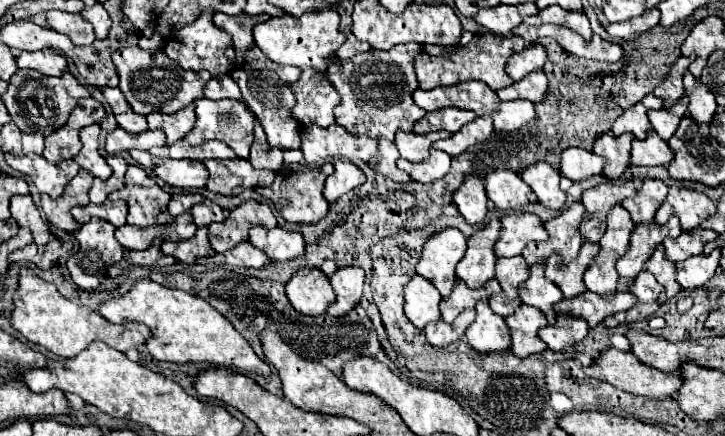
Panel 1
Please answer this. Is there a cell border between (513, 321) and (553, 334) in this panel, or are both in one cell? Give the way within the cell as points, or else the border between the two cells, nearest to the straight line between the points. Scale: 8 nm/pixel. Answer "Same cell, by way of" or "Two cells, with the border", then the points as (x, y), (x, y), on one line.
Two cells, with the border (548, 325), (539, 332), (540, 339), (542, 339), (542, 341), (546, 343), (548, 349)

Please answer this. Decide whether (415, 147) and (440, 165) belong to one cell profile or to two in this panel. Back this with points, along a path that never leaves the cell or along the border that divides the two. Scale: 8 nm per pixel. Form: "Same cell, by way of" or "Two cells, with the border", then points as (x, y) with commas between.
Two cells, with the border (401, 158), (411, 161), (412, 163), (419, 163), (425, 161), (429, 157), (430, 149), (433, 148)

